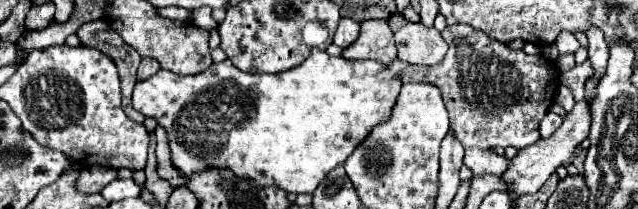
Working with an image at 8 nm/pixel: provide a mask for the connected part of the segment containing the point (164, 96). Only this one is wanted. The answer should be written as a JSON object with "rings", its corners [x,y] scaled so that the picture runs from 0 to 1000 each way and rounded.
{"rings":[[[491,234],[484,282],[469,321],[434,359],[393,359],[375,340],[356,282],[350,301],[334,301],[312,359],[290,368],[252,330],[240,368],[215,388],[208,512],[227,560],[249,569],[249,598],[262,617],[268,770],[290,837],[312,828],[321,799],[359,799],[371,847],[400,866],[403,895],[431,885],[444,914],[491,923],[503,856],[509,856],[528,780],[541,780],[560,713],[560,684],[566,684],[591,589],[603,589],[632,416],[622,359],[638,321],[641,301],[629,301],[625,282],[600,321],[600,301],[582,282],[550,292]]]}

